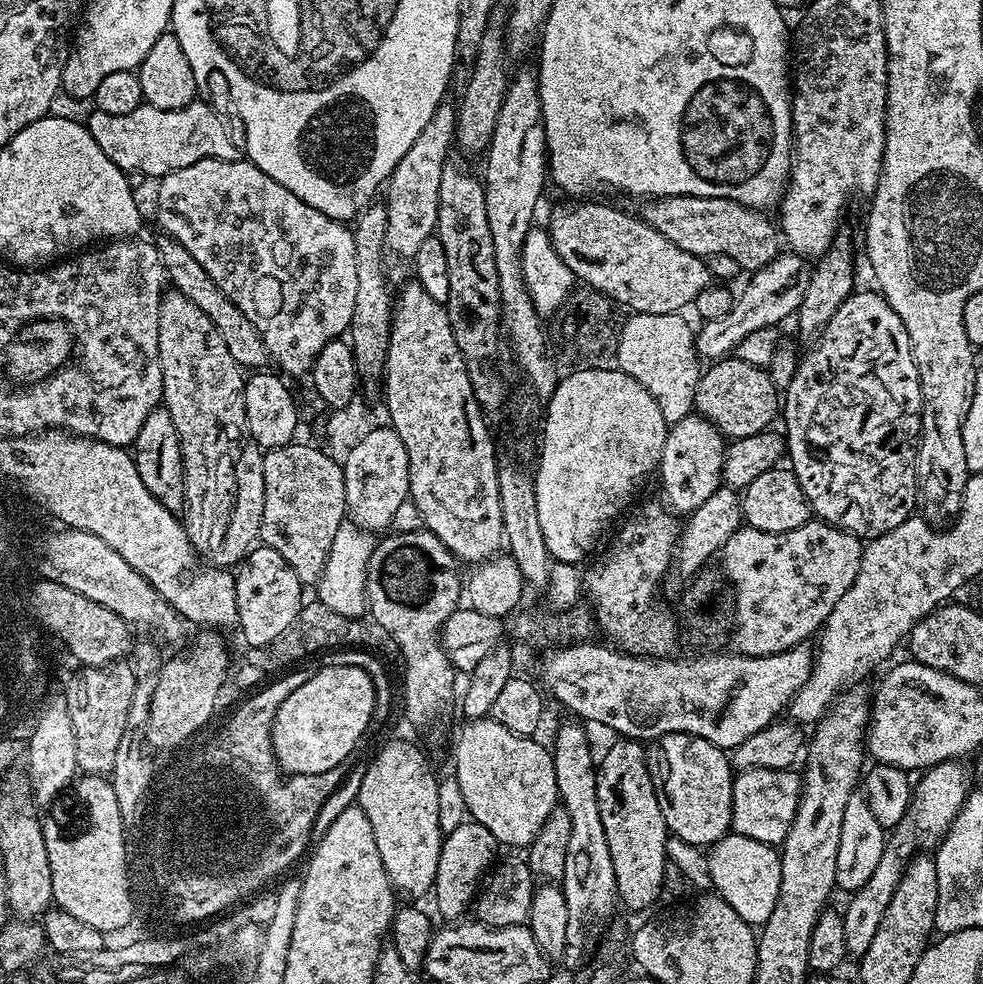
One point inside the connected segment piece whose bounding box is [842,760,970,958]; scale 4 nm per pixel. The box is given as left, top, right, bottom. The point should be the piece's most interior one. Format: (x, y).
(937, 798)

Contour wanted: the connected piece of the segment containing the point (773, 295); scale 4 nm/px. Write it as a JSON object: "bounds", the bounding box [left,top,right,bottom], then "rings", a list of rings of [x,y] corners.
{"bounds":[695,250,812,362],"rings":[[[791,250],[775,256],[769,264],[747,277],[748,285],[738,292],[730,314],[705,320],[699,325],[695,333],[698,356],[708,362],[723,360],[729,354],[735,353],[736,347],[743,342],[746,334],[754,334],[754,330],[763,328],[775,328],[783,325],[787,316],[788,319],[795,317],[811,277],[812,268],[805,257],[797,256]]]}

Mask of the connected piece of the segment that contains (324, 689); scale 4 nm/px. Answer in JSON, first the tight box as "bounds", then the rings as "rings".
{"bounds":[272,664,374,774],"rings":[[[332,664],[329,668],[316,668],[310,682],[298,686],[274,714],[272,723],[272,749],[276,761],[285,772],[296,774],[319,774],[345,763],[344,759],[356,748],[356,743],[364,736],[368,723],[374,720],[374,682],[364,666],[356,664]]]}

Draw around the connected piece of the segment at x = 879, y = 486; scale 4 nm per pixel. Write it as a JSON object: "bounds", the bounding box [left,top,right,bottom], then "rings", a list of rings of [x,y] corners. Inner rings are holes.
{"bounds":[782,290,922,538],"rings":[[[856,290],[844,299],[842,306],[838,306],[834,318],[830,318],[824,331],[815,337],[814,343],[816,345],[808,353],[805,354],[804,352],[799,357],[797,372],[782,396],[782,420],[784,416],[785,429],[783,428],[783,431],[786,433],[787,459],[789,461],[792,459],[790,461],[792,473],[798,478],[798,482],[802,486],[802,494],[806,494],[809,509],[819,519],[826,521],[827,524],[833,524],[836,528],[843,528],[845,532],[850,532],[861,538],[881,536],[894,530],[894,526],[898,526],[913,515],[918,504],[916,495],[916,445],[920,435],[922,394],[920,393],[918,366],[914,362],[910,334],[906,334],[906,326],[902,326],[902,318],[898,318],[898,314],[894,314],[894,310],[879,291],[860,292],[860,290]]]}

